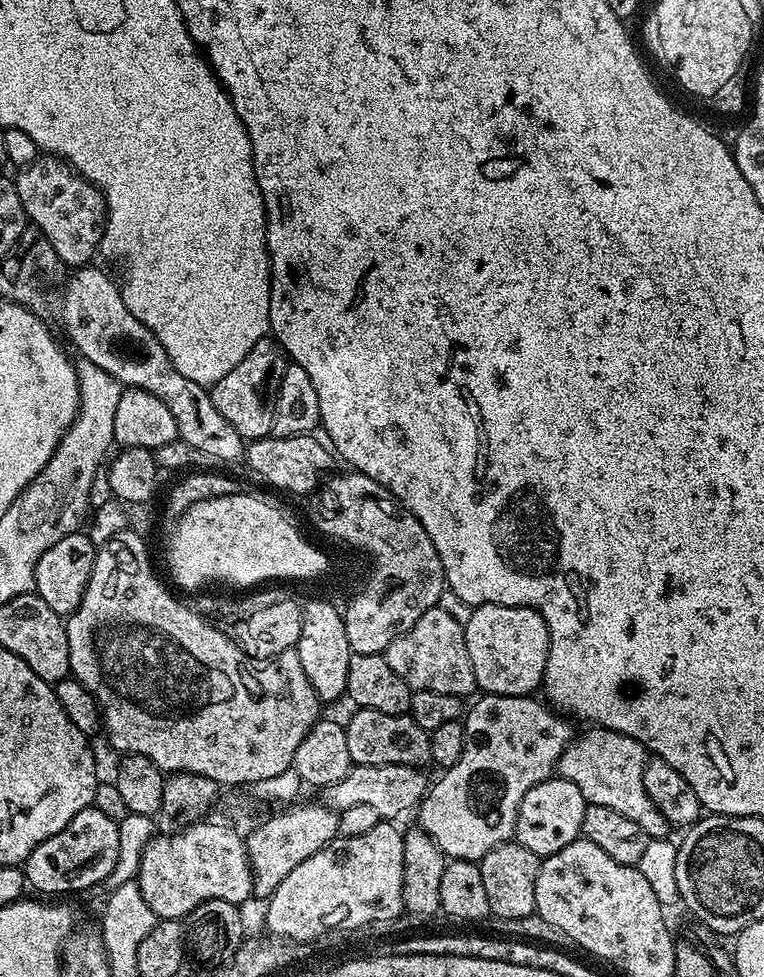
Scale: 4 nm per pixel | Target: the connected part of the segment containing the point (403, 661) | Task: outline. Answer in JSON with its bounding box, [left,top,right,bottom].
[382,606,477,698]

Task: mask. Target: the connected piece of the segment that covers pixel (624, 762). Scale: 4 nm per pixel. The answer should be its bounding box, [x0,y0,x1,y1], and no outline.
[556,727,670,840]

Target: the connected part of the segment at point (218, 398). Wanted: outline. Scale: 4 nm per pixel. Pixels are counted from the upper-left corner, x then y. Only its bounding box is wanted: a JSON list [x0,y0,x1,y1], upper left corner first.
[210,338,278,442]

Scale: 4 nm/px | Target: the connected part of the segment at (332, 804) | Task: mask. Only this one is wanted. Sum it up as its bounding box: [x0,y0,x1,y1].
[322,764,430,822]

